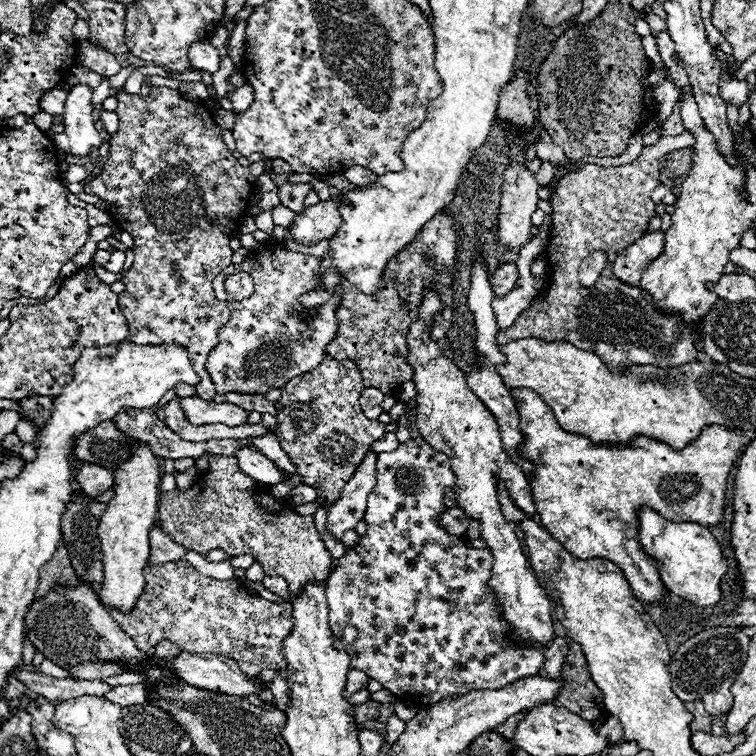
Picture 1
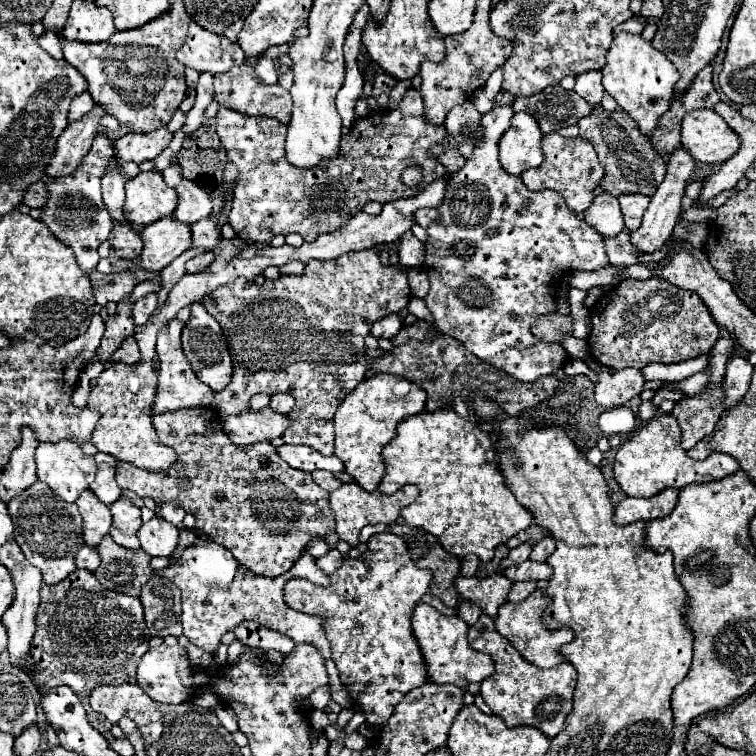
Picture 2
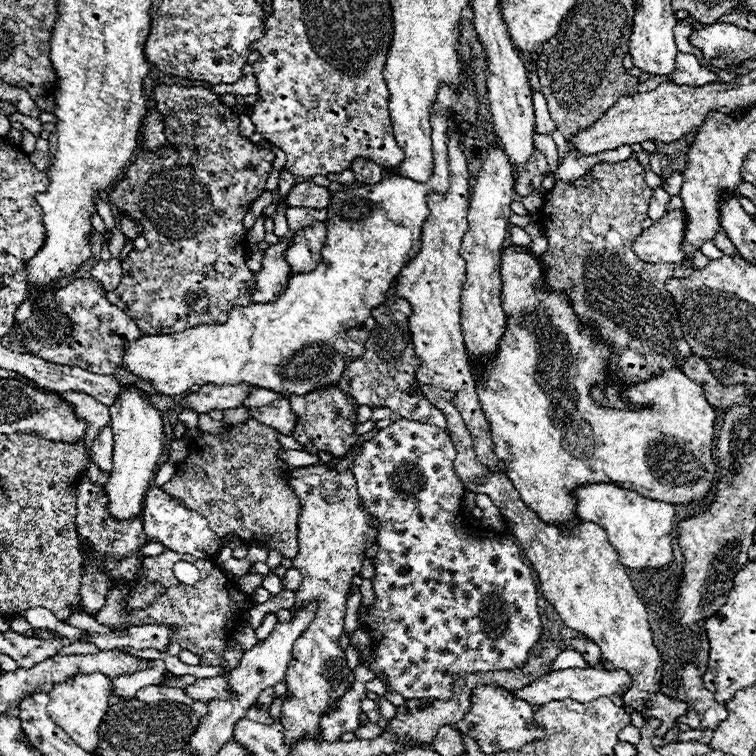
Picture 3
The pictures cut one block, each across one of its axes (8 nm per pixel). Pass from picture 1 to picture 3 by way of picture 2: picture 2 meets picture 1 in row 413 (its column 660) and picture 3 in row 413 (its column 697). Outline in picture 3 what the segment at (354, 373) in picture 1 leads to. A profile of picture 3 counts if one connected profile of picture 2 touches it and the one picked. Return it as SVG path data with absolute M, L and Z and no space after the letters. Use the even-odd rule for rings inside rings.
M326 386L318 388L308 394L292 394L288 396L292 412L296 414L296 428L292 432L292 438L304 446L304 452L318 456L320 452L328 452L332 458L346 458L350 448L358 442L356 434L356 400L348 396L344 390L338 386Z

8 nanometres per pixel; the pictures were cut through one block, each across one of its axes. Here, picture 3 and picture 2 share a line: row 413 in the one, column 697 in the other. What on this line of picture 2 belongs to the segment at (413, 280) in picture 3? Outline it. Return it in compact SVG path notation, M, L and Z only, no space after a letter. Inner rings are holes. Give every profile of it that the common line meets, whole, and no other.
M656 414L644 428L640 428L628 442L624 442L614 460L614 478L628 496L648 498L658 494L662 488L684 488L688 484L720 480L738 470L738 462L726 454L712 452L706 460L694 460L682 448L678 422L674 416Z

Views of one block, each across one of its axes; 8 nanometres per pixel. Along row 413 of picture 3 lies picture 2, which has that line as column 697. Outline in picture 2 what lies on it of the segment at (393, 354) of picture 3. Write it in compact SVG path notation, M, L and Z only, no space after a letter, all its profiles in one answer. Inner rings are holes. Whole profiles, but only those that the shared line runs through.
M726 338L726 350L724 350L724 344L722 344L720 350L716 350L716 346L714 346L714 350L708 354L706 372L708 372L710 380L708 380L704 392L674 402L672 416L680 422L680 428L682 428L682 446L684 446L684 450L690 450L698 440L702 440L704 436L708 436L708 434L714 430L716 422L720 420L720 414L722 414L724 402L726 402L726 394L722 392L722 380L724 380L724 372L726 372L726 358L728 358L730 346L732 346L732 340Z

